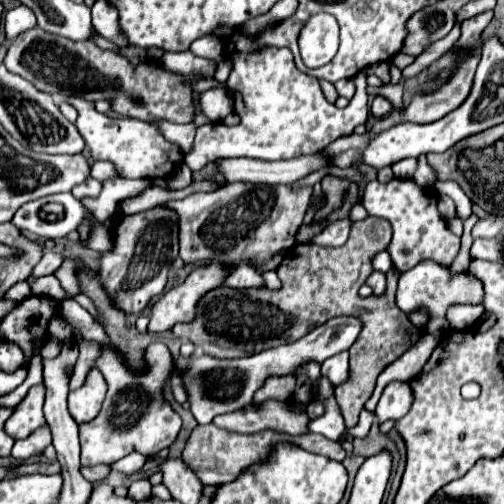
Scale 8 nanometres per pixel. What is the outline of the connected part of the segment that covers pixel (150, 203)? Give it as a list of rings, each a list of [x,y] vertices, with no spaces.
[[[199,181],[199,183],[193,183],[193,185],[177,191],[161,189],[161,187],[147,187],[141,195],[123,201],[121,213],[123,215],[133,215],[133,213],[145,211],[149,207],[157,207],[157,205],[161,205],[161,201],[180,200],[194,192],[215,191],[217,187],[219,185],[217,183],[211,183],[211,181]]]

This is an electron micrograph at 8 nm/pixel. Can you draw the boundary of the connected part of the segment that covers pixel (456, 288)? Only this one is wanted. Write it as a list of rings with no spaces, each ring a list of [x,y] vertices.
[[[423,261],[421,265],[413,267],[411,271],[405,271],[399,275],[395,303],[405,313],[425,307],[431,315],[427,331],[443,333],[449,329],[449,323],[445,319],[447,307],[453,303],[473,303],[475,305],[481,301],[481,293],[483,293],[481,283],[475,277],[469,277],[469,273],[459,273],[459,275],[449,277],[449,269],[441,269],[441,265],[433,265],[433,261]]]

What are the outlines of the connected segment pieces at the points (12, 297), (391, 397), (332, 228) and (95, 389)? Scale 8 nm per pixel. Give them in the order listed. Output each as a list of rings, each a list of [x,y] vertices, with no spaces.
[[[21,281],[21,283],[15,283],[15,285],[3,295],[3,299],[9,299],[9,301],[23,301],[23,299],[29,297],[29,295],[31,295],[31,291],[29,291],[27,281]]]
[[[403,381],[389,383],[375,409],[377,423],[385,423],[389,419],[397,421],[399,417],[407,415],[407,411],[411,409],[411,403],[413,403],[413,391],[409,389],[407,383]]]
[[[337,219],[325,227],[325,233],[317,233],[317,237],[313,235],[311,243],[323,245],[323,247],[341,247],[341,245],[345,245],[349,231],[351,231],[351,221]]]
[[[93,369],[89,373],[85,385],[81,389],[69,393],[69,413],[71,413],[71,417],[79,425],[93,421],[101,411],[105,391],[107,391],[107,383],[101,377],[101,371]]]

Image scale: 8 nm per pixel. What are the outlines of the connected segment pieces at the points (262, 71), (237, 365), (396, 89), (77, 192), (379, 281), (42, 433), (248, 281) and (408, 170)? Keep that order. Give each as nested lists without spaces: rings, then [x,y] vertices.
[[[241,31],[225,39],[227,57],[233,63],[227,85],[237,101],[237,115],[241,117],[241,123],[229,127],[221,122],[210,122],[197,129],[193,147],[187,153],[187,167],[193,173],[203,169],[207,163],[227,157],[287,161],[311,155],[325,149],[341,135],[353,133],[357,125],[367,123],[370,108],[369,97],[365,93],[367,75],[364,71],[353,78],[356,92],[351,103],[345,109],[337,109],[325,99],[319,81],[295,67],[289,49],[253,51],[255,41],[257,37],[249,37]]]
[[[335,317],[329,319],[325,325],[313,329],[311,333],[307,333],[295,343],[279,345],[249,357],[217,359],[211,355],[191,355],[187,361],[183,359],[177,365],[177,375],[181,377],[183,387],[187,391],[187,401],[191,405],[193,417],[197,419],[199,425],[207,425],[217,415],[239,411],[245,405],[249,405],[253,401],[253,395],[265,385],[269,377],[293,375],[305,363],[311,361],[323,363],[327,357],[349,349],[355,343],[359,331],[361,331],[361,323],[353,321],[353,317]]]
[[[381,85],[380,87],[367,87],[368,95],[385,95],[385,97],[389,97],[389,101],[393,103],[393,109],[399,109],[401,111],[401,107],[405,107],[403,105],[403,101],[401,101],[401,93],[403,93],[403,89],[401,89],[401,85]]]
[[[87,177],[81,185],[75,185],[71,189],[73,197],[77,197],[77,199],[81,199],[81,197],[97,197],[99,191],[101,191],[101,181],[97,181],[93,177]]]
[[[371,273],[367,277],[367,285],[373,289],[373,295],[383,295],[385,291],[385,275],[383,273]]]
[[[49,425],[41,427],[39,433],[33,433],[29,435],[27,439],[23,441],[15,441],[13,445],[13,451],[11,451],[11,457],[13,459],[29,459],[29,457],[35,457],[35,455],[41,455],[43,449],[52,443],[52,435]]]
[[[245,265],[245,269],[237,269],[237,273],[233,273],[233,277],[229,277],[227,285],[233,289],[261,289],[261,287],[265,287],[265,281],[261,275],[253,273],[253,269],[249,269],[249,265]]]
[[[403,159],[403,161],[397,161],[391,169],[395,177],[413,177],[415,167],[417,167],[417,159]]]

